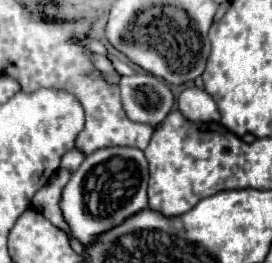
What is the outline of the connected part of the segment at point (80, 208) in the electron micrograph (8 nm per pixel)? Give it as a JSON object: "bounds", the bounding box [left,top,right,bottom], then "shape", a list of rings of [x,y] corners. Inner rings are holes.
{"bounds":[61,146,149,244],"shape":[[[113,146],[89,154],[73,172],[61,198],[61,210],[67,224],[71,226],[73,236],[85,244],[85,240],[93,240],[93,236],[99,236],[101,232],[113,228],[113,224],[121,224],[125,216],[131,216],[133,212],[145,208],[147,180],[149,166],[145,154],[139,148]]]}

